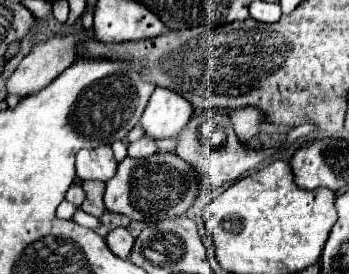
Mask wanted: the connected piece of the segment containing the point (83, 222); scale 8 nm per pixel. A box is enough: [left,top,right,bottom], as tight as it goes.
[74,209,100,228]

